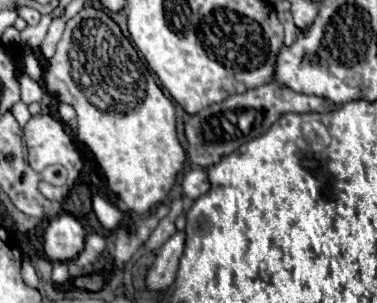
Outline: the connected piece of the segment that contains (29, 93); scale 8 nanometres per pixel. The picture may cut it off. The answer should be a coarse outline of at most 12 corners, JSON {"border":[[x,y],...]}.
{"border":[[26,72],[19,77],[22,102],[40,102],[44,88]]}

